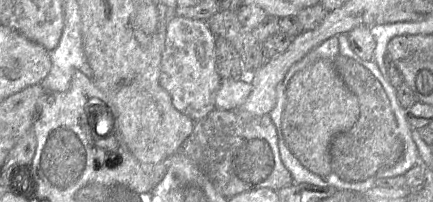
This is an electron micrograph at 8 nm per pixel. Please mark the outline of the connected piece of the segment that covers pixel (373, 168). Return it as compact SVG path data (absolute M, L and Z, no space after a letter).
M340 54L332 62L344 84L358 99L359 118L350 129L332 139L331 169L342 180L365 181L391 168L401 158L403 143L399 137L397 120L385 91L368 69Z

